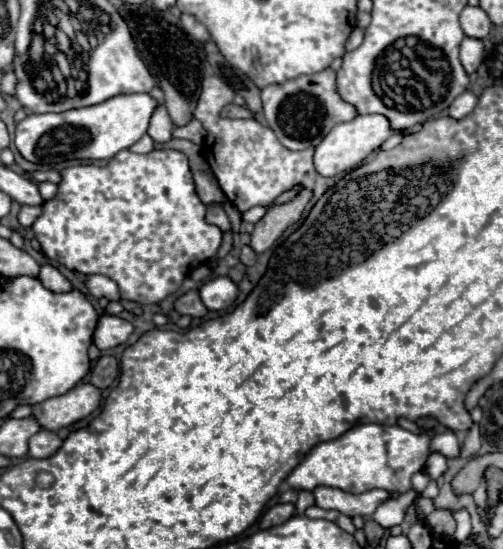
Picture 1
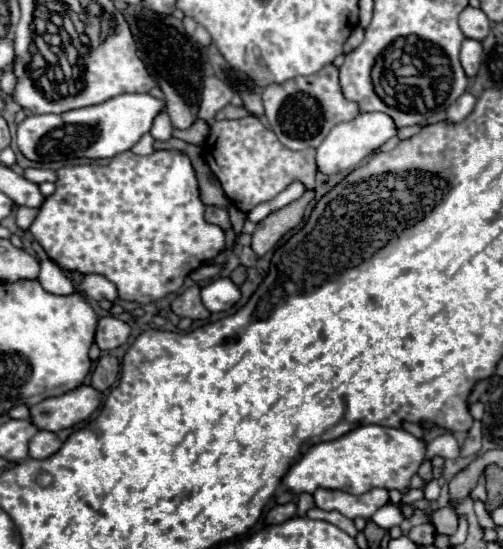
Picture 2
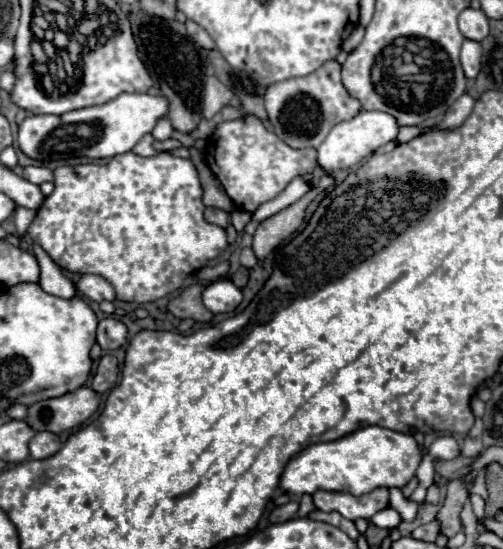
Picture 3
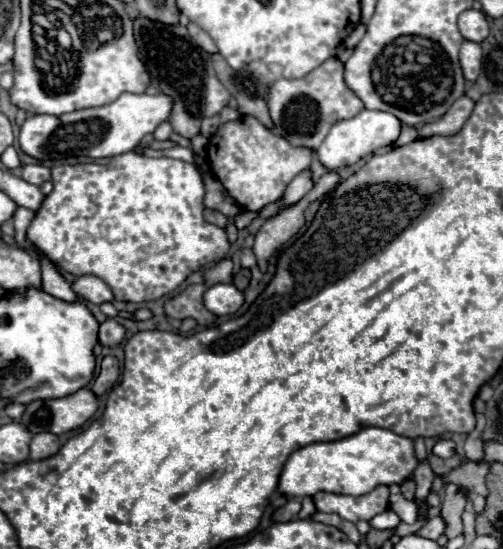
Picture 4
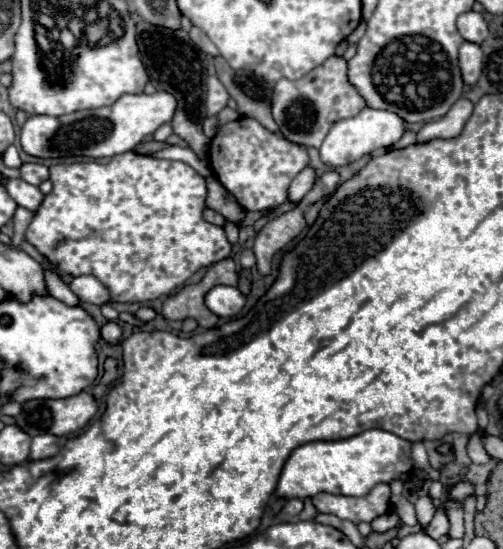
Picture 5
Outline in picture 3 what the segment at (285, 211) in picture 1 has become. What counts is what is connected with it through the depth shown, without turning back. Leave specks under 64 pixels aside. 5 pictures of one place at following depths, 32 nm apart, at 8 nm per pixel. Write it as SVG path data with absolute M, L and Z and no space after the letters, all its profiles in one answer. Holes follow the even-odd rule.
M326 174L319 181L316 186L312 186L312 190L302 196L296 204L280 210L278 214L266 218L256 234L254 234L254 244L252 244L252 250L256 252L258 260L262 262L276 246L282 244L284 238L288 238L290 234L294 234L302 222L304 222L304 210L308 208L308 204L314 200L314 198L321 195L324 191L326 192L329 188L335 186L333 178Z

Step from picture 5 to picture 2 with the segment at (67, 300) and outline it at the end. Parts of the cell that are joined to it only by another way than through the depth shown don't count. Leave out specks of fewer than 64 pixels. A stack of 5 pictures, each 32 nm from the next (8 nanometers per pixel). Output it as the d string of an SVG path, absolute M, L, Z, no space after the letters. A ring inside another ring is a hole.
M33 241L32 247L34 252L38 254L38 260L40 260L40 276L38 276L38 282L42 284L42 288L50 294L58 294L58 296L70 296L74 294L74 286L72 282L64 276L64 272L48 258L48 254L44 252L44 248Z

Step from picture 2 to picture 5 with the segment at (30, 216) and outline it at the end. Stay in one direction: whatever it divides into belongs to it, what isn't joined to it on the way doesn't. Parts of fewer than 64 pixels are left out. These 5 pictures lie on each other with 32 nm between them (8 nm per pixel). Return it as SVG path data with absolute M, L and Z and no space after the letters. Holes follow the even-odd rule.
M18 208L14 212L14 218L12 218L12 222L14 222L14 242L22 242L24 240L24 230L28 228L32 216L34 214L28 212L26 208Z

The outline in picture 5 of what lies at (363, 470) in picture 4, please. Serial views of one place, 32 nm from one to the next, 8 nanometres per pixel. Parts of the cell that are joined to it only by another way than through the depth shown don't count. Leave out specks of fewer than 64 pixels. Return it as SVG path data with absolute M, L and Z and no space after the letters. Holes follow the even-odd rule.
M366 430L352 438L334 442L308 442L298 446L284 464L276 496L278 498L312 498L318 492L342 496L366 496L376 484L390 482L402 472L412 470L410 442L384 430Z

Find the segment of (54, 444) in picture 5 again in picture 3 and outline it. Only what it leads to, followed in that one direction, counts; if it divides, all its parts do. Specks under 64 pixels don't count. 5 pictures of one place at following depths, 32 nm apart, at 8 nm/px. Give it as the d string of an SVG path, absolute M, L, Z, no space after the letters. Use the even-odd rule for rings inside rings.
M38 432L32 440L30 440L30 458L34 460L42 460L48 458L52 454L56 454L60 450L60 438L52 432Z

